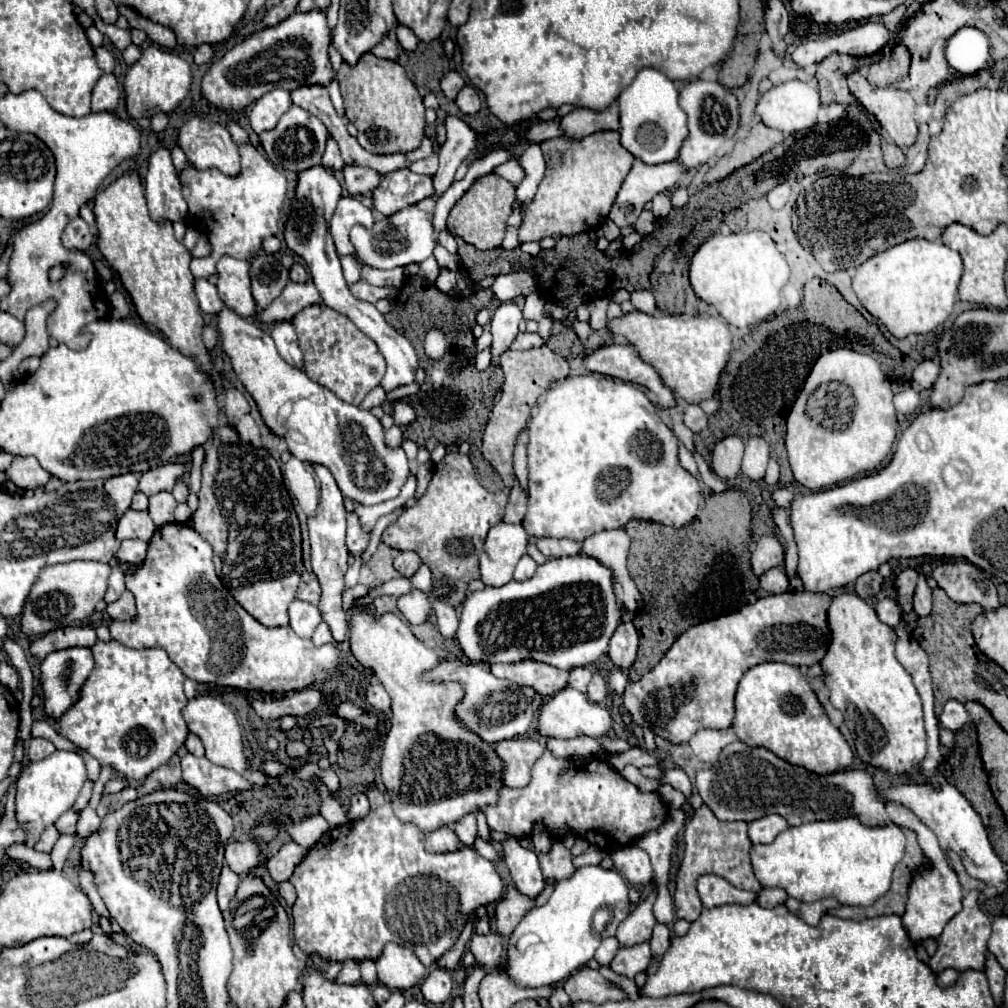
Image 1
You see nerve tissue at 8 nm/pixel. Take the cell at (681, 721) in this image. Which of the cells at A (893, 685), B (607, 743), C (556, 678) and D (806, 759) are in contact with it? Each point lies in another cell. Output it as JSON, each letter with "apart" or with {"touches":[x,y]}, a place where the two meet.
{"A":{"touches":[828,628]},"B":"apart","C":"apart","D":{"touches":[735,692]}}

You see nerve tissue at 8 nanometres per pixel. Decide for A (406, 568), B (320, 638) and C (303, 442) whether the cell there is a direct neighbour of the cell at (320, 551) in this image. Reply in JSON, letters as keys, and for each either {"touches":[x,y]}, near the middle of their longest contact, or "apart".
{"A":"apart","B":{"touches":[329,629]},"C":{"touches":[332,476]}}

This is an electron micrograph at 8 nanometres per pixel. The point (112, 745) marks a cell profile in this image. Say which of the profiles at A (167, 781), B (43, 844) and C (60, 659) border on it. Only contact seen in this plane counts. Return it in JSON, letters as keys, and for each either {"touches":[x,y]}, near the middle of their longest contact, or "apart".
{"A":{"touches":[157,767]},"B":"apart","C":{"touches":[81,684]}}

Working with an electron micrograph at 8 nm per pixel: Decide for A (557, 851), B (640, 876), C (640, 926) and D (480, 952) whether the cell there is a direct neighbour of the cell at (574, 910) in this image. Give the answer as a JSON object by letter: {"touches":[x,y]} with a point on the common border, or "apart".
{"A":{"touches":[567,877]},"B":{"touches":[623,875]},"C":{"touches":[622,921]},"D":{"touches":[504,962]}}

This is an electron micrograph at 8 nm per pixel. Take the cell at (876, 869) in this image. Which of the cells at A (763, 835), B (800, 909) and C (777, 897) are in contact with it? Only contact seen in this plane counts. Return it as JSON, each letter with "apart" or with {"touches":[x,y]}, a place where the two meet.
{"A":{"touches":[773,840]},"B":{"touches":[816,899]},"C":{"touches":[778,887]}}

